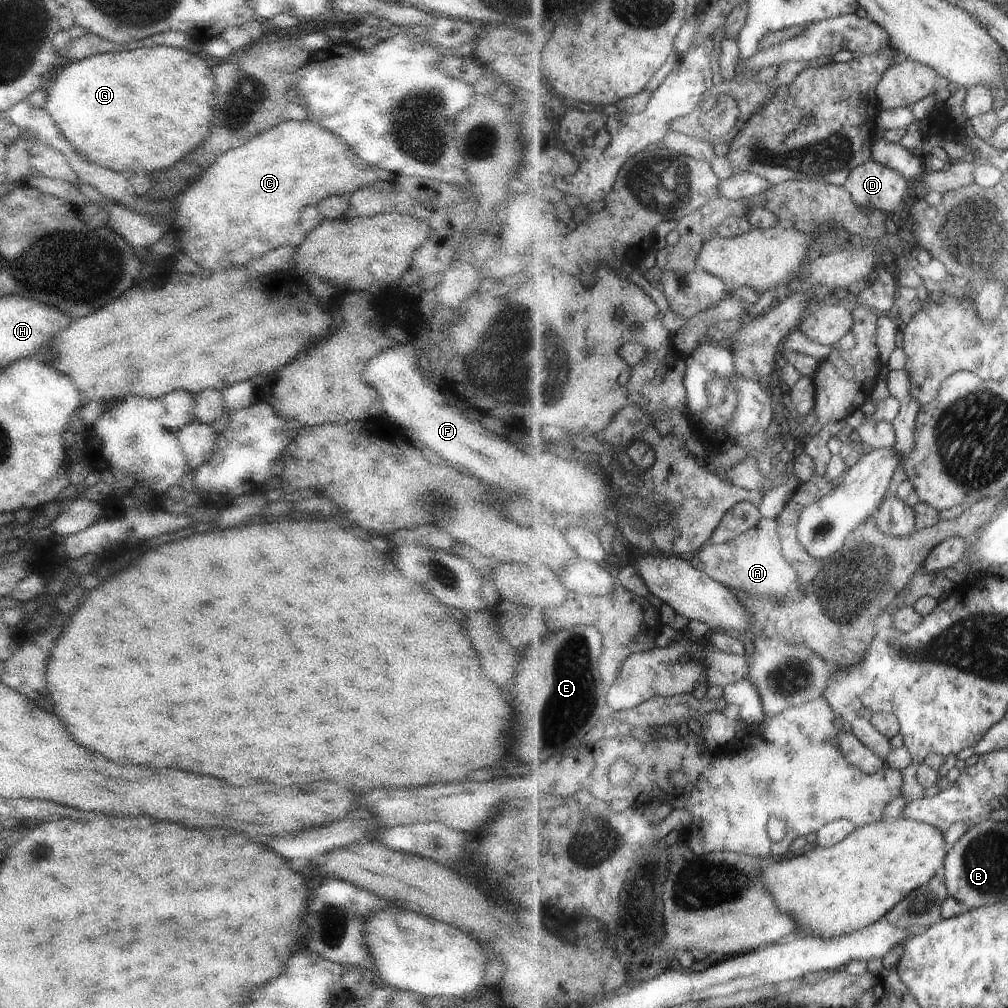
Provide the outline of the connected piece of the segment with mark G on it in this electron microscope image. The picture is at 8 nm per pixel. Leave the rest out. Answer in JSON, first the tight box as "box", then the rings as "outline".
{"box":[43,46,218,174],"outline":[[[151,46],[99,53],[64,65],[48,86],[43,110],[73,150],[119,174],[161,172],[203,144],[218,105],[211,61],[178,47]]]}

